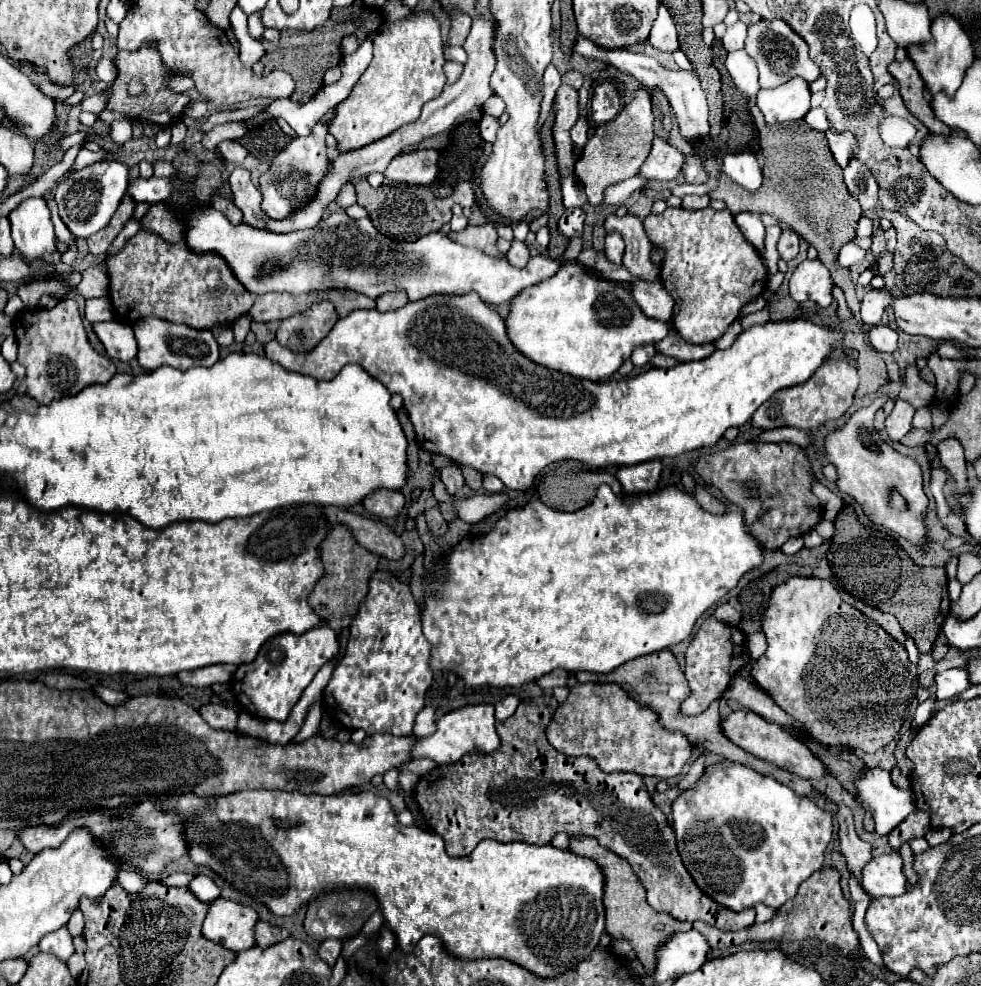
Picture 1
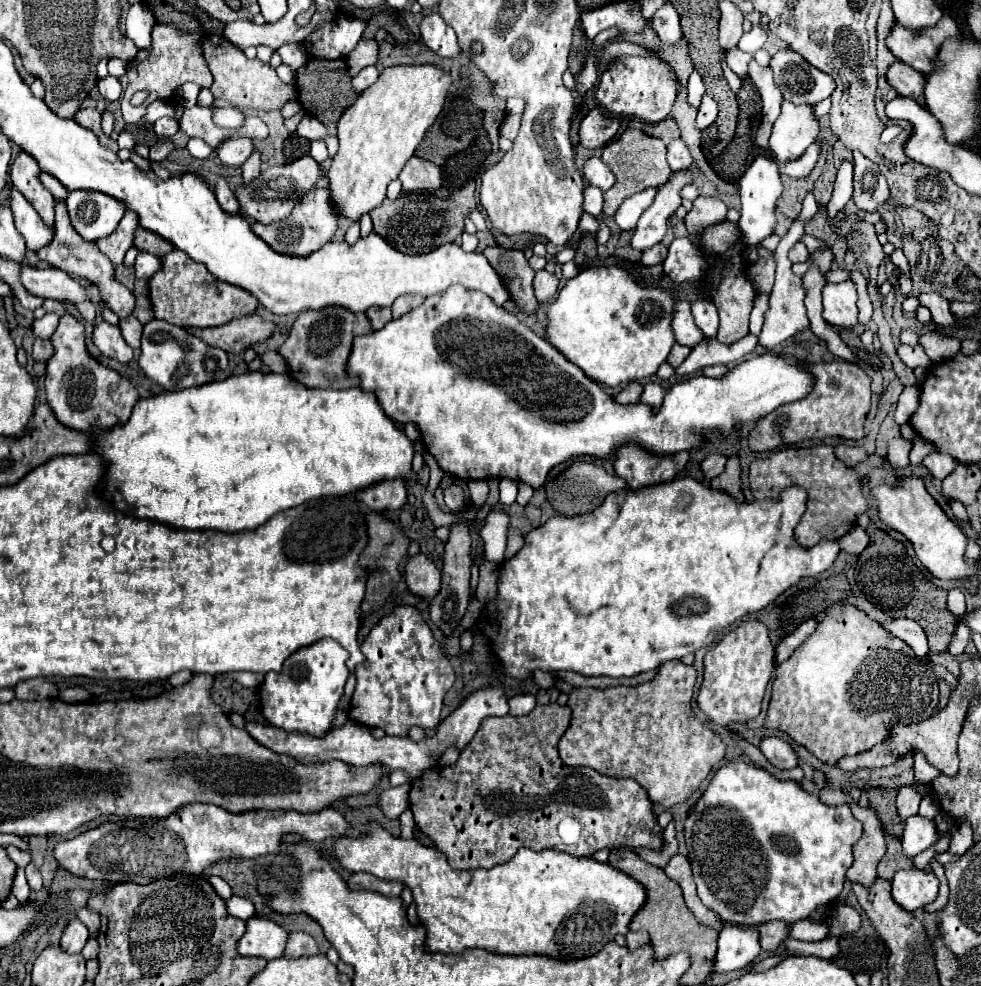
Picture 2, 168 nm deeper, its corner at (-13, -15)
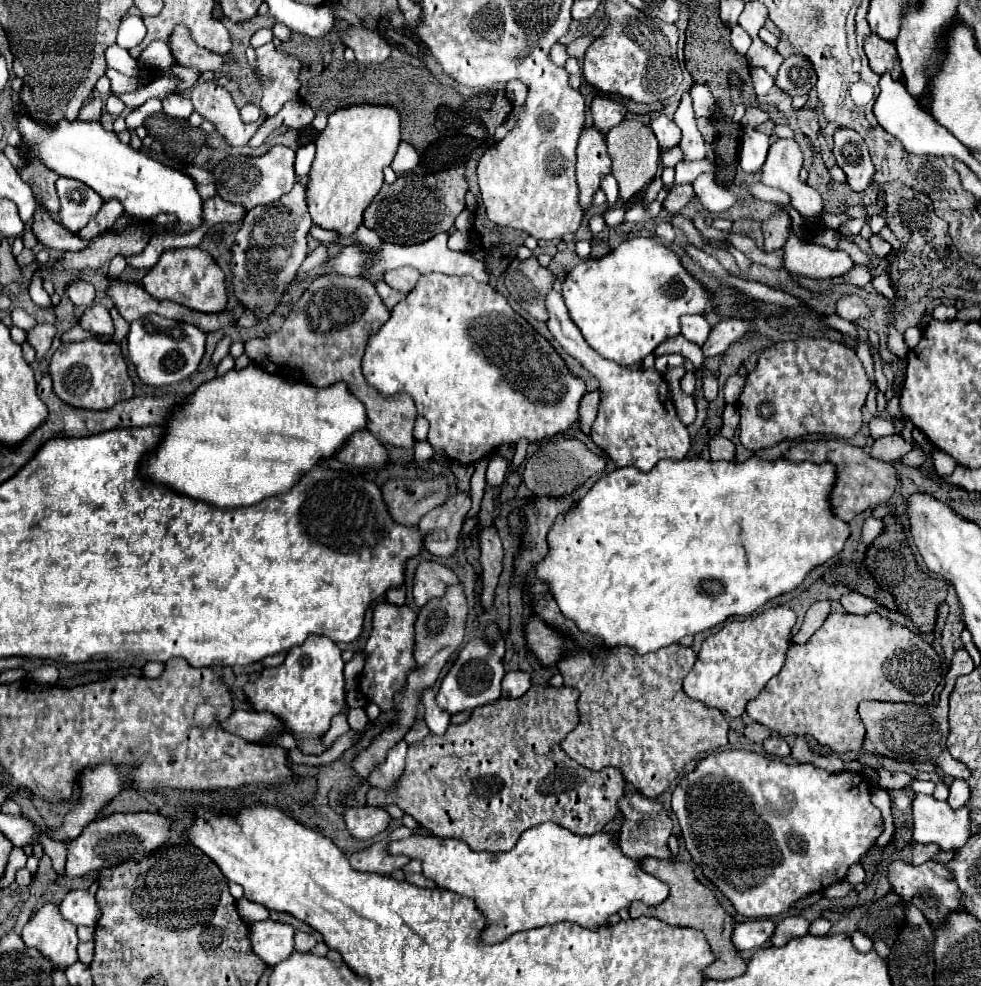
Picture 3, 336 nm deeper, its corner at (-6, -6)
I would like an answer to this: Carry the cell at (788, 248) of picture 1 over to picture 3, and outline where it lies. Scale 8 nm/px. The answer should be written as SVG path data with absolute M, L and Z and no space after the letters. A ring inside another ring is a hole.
M777 211L775 215L771 215L767 221L763 221L763 233L765 233L765 253L773 253L777 249L783 249L789 235L791 235L793 223L789 213L785 211Z

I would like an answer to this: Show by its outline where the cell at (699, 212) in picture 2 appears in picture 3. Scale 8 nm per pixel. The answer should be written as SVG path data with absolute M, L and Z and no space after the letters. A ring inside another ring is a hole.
M675 185L675 187L669 191L663 207L669 209L671 213L679 213L693 197L695 197L695 191L693 191L691 185Z

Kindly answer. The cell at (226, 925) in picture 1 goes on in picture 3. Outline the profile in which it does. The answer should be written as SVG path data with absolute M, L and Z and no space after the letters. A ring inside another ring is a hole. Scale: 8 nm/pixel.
M271 919L249 923L249 941L253 951L269 965L277 965L293 953L293 927Z

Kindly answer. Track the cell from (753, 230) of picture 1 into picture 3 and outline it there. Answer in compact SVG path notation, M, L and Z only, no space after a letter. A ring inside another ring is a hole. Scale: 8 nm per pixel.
M747 129L741 141L741 153L739 153L739 165L745 173L757 173L761 171L769 151L769 137L765 133L759 133L755 129Z

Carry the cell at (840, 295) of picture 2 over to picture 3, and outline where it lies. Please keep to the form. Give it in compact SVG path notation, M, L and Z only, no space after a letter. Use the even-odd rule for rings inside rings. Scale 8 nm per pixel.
M843 295L843 297L835 303L835 313L837 313L841 319L857 321L857 319L869 315L869 307L863 303L863 299L861 299L859 295Z

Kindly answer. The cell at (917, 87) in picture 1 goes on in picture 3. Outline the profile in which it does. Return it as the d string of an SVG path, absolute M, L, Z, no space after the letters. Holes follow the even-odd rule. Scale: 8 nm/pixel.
M873 33L865 41L865 53L867 53L869 65L875 73L879 73L879 75L891 73L895 79L903 79L903 71L901 71L893 43L889 43L889 41L885 41Z

